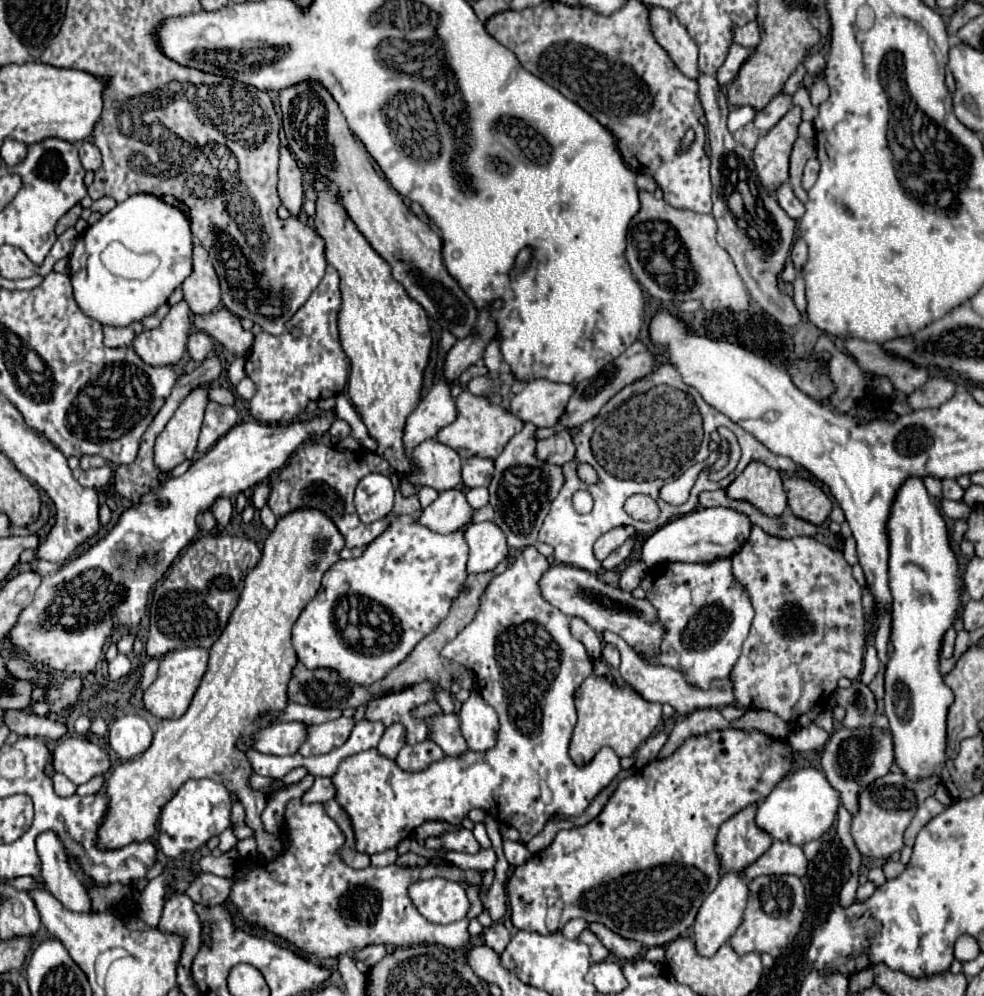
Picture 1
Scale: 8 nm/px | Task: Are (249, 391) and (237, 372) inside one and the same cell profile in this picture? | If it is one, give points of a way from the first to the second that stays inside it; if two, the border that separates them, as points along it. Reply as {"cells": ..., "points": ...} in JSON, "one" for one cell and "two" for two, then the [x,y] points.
{"cells":"two","points":[[232,389],[235,388],[240,383],[240,381],[246,376]]}

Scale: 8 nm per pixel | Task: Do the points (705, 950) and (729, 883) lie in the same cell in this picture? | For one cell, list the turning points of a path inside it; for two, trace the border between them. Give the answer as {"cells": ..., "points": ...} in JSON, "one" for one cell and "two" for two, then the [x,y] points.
{"cells":"one","points":[[706,951],[715,940]]}

